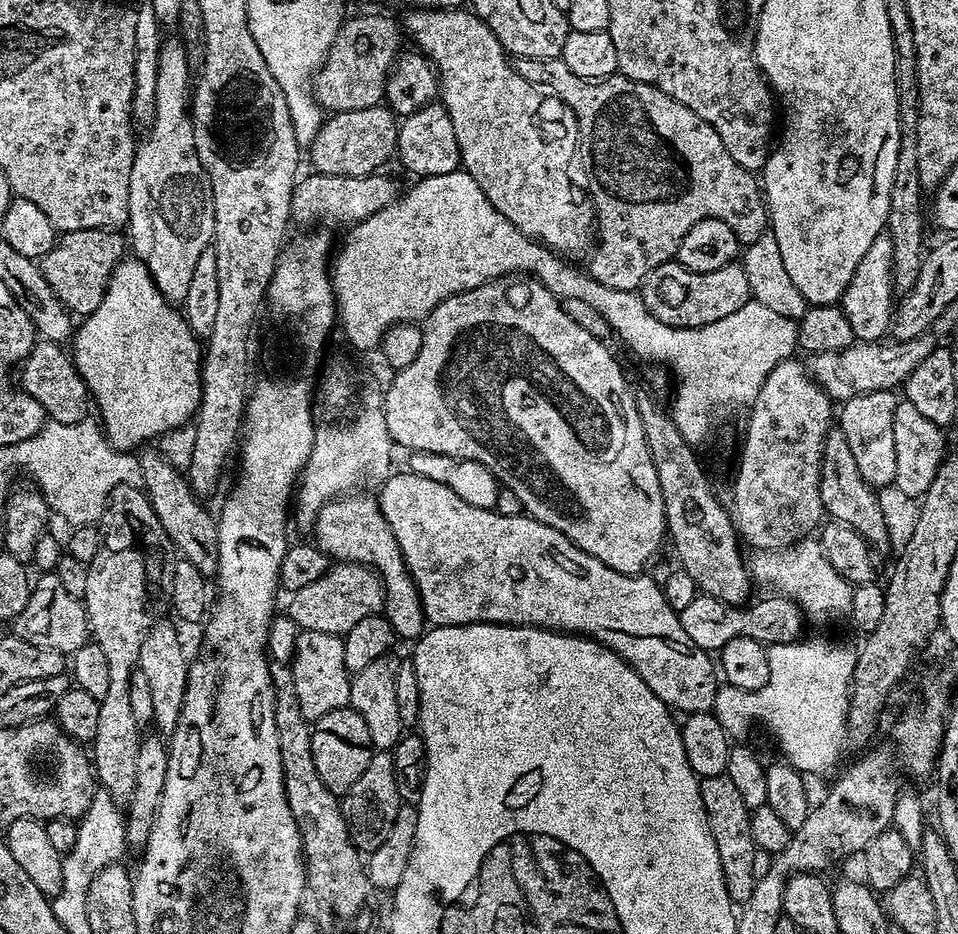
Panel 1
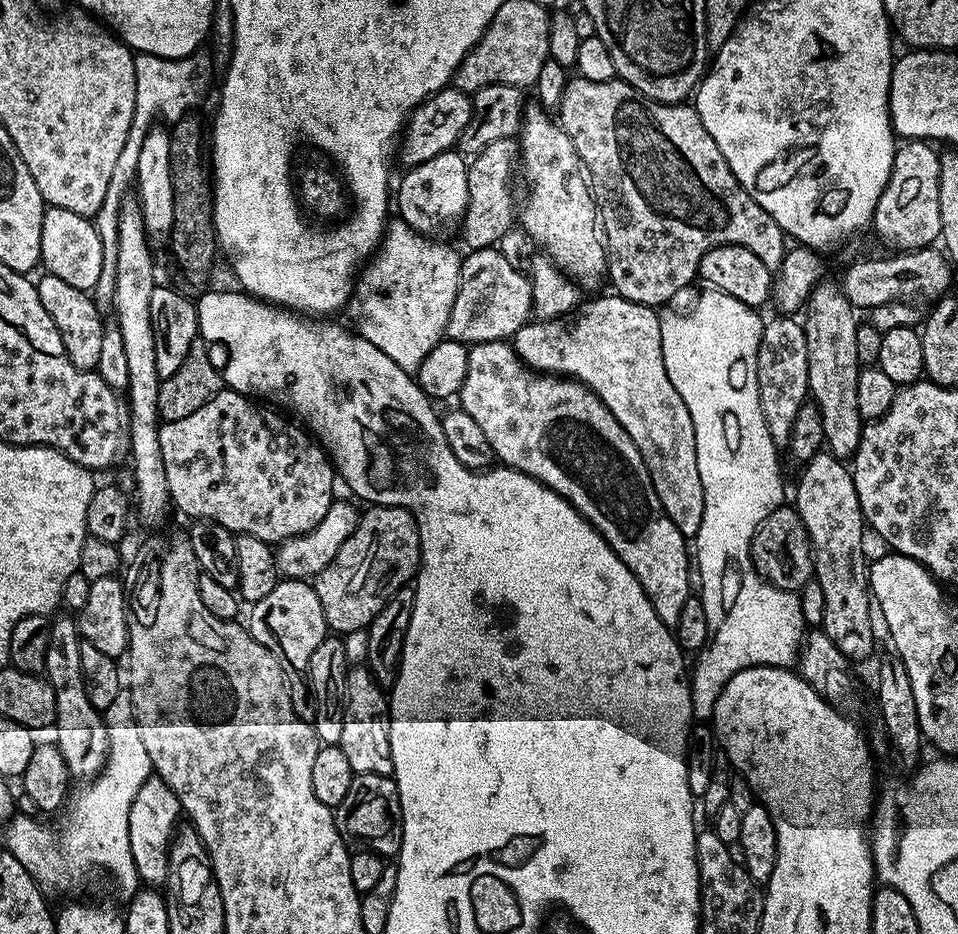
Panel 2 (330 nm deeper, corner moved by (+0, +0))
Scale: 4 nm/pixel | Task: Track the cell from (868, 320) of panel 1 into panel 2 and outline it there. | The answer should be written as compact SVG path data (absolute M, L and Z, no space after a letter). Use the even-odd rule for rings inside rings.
M909 140L896 150L888 185L878 198L871 227L884 244L896 252L915 252L917 248L935 245L940 238L942 221L938 218L938 162L940 152L931 143Z

